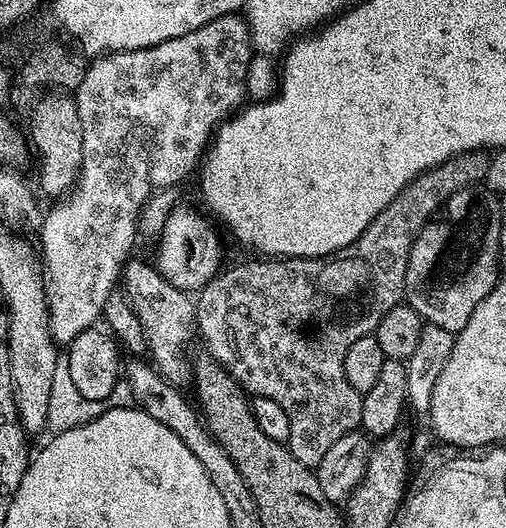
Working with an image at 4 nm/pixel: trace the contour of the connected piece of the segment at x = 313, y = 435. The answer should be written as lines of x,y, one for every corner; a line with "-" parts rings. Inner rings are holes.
485,151
465,152
459,156
454,156
442,164
437,164
434,168
429,168
421,176
417,176
411,184
406,186
404,191
396,194
396,198
392,198
392,202
388,202
388,206
384,210
380,210
380,214
376,214
376,218
364,229
360,234
360,238
356,238
356,242
344,246
338,252
331,252
328,256
291,256
289,258
254,258
258,260
246,260
243,264
232,265
231,268
229,266
223,267
218,275
213,276
197,293
197,335
200,338
202,335
207,350
214,355
211,357
221,364
223,368
226,368
238,385
245,388
251,397
272,398
272,402
277,402
284,409
284,414
288,414
288,422
290,423
288,447
295,458
300,462
304,462
304,466
317,469
318,464
324,458
324,454
328,454
328,450
332,450
332,446
336,446
336,442
340,442
340,438
344,438
349,432
355,431
361,425
363,393
352,390
352,386
348,386
348,378
344,378
344,354
348,354
348,346
352,346
352,342
356,342
356,338
371,335
374,329
377,328
380,318
384,318
384,314
388,314
388,310
392,310
392,306
403,303
406,291
408,258
414,245
414,239
418,237
420,230
430,223
435,213
445,205
446,200
452,198
452,194
456,194
462,188
469,188
485,181
486,172
489,169
490,156

